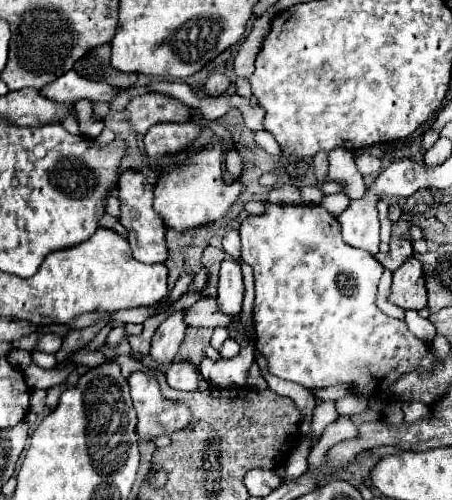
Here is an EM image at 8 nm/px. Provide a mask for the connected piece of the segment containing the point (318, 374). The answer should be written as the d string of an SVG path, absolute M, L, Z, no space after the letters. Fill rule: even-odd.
M266 202L266 212L258 214L258 216L248 216L242 220L240 224L240 238L242 238L242 260L246 264L252 266L254 270L254 282L256 282L256 300L254 300L254 324L256 324L256 350L260 350L266 360L268 360L268 370L282 378L282 380L290 380L296 384L302 384L304 388L326 388L332 384L350 384L354 386L354 390L366 398L378 398L378 400L392 400L390 396L390 386L406 372L410 370L428 370L430 364L434 362L432 356L432 348L428 344L424 344L422 340L418 340L408 328L404 320L394 320L390 316L386 316L384 312L378 310L376 306L376 294L378 294L378 280L382 274L382 264L368 254L366 250L354 248L350 244L346 244L342 240L340 234L340 224L336 220L336 216L332 216L330 212L326 212L322 206L308 206L308 204L270 204Z

